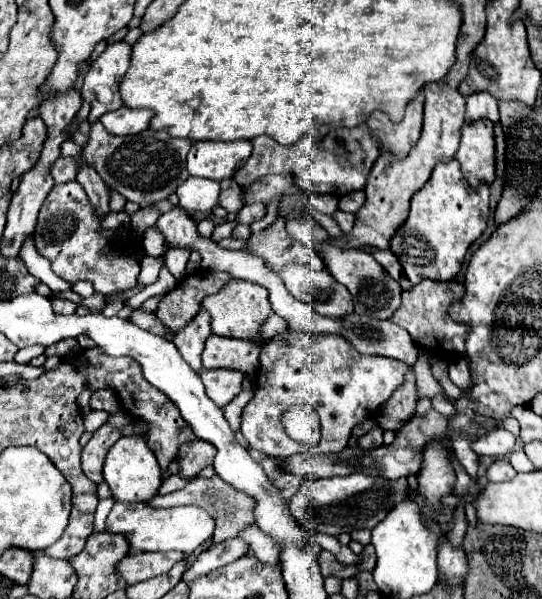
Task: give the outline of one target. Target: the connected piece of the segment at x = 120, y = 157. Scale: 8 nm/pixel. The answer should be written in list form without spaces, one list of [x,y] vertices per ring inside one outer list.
[[[97,121],[91,127],[89,143],[83,149],[83,159],[101,175],[101,179],[111,189],[119,191],[123,197],[127,197],[127,201],[135,201],[141,207],[147,207],[155,201],[167,199],[167,195],[175,193],[177,185],[181,185],[189,177],[185,167],[189,147],[189,139],[173,139],[165,131],[151,129],[133,137],[113,137]]]

